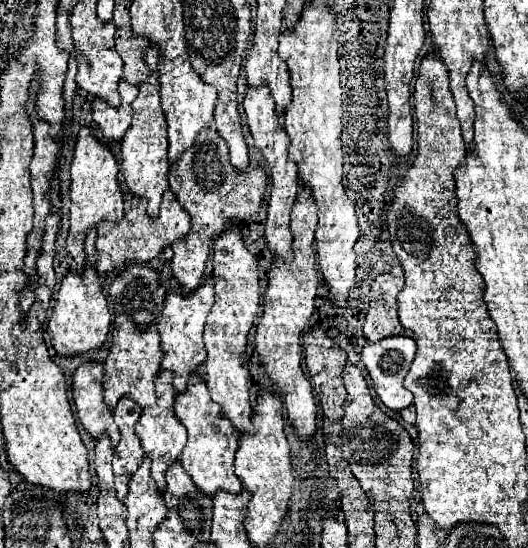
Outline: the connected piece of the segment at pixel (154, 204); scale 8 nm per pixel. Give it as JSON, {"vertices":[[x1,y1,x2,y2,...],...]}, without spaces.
{"vertices":[[151,45,145,55,145,65,149,69,149,77,145,83,139,87,139,95,133,101,133,123,125,137,121,139,121,171,125,177,125,183,129,191,135,197,147,199,147,215,155,217,159,213,159,203,163,191,169,187,167,185,167,175,169,175,169,161,167,161,167,127,165,127,165,117,161,115,161,105,159,105,159,75,157,75,157,59,159,59,159,47]]}

